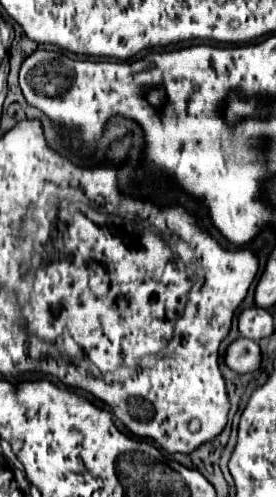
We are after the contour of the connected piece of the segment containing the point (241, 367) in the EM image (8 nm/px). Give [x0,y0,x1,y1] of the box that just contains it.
[224,338,260,372]

